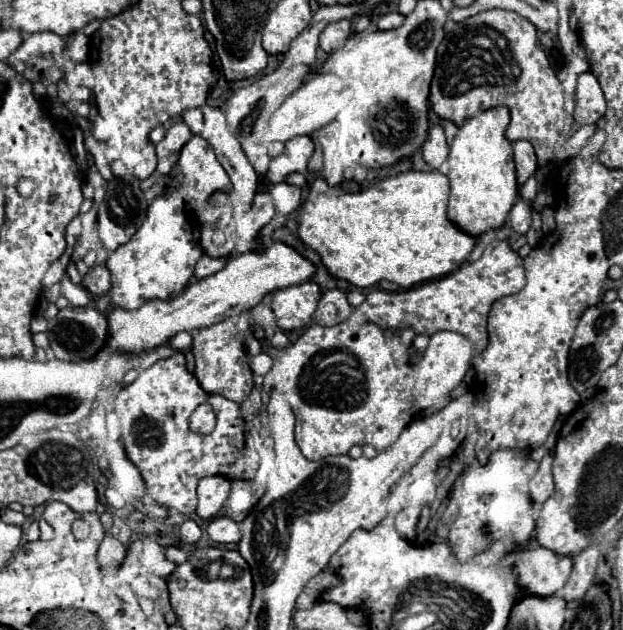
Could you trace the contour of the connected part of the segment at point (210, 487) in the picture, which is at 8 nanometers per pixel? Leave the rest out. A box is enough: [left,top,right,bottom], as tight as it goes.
[196,477,230,521]

